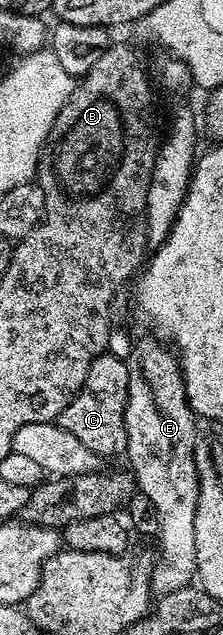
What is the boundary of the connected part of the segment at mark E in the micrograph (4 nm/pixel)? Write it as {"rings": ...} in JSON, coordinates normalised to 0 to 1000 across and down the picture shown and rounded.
{"rings":[[[673,534],[623,537],[578,561],[574,589],[583,609],[565,644],[570,731],[601,745],[623,775],[668,781],[713,808],[704,839],[726,871],[726,890],[682,899],[677,921],[704,939],[735,939],[857,920],[874,910],[870,811],[879,811],[892,761],[874,735],[874,702],[897,693],[888,660],[830,622],[821,583],[794,561],[726,543]]]}

